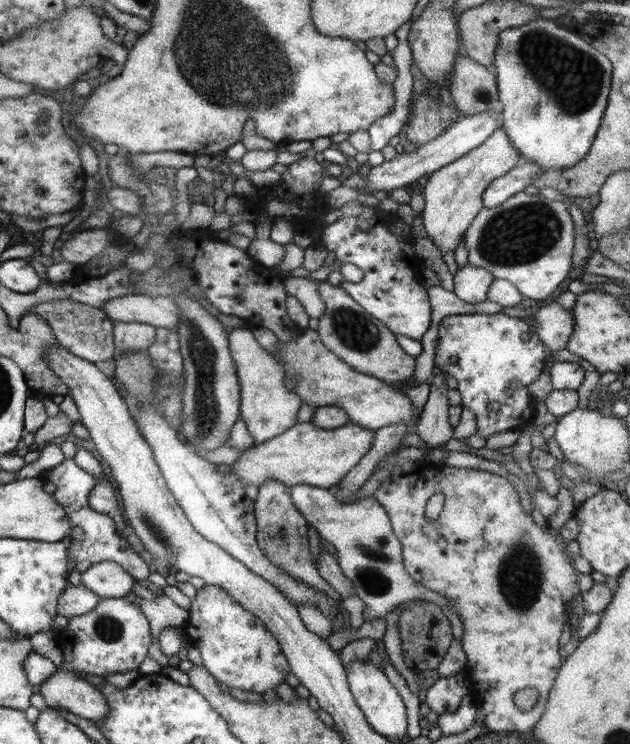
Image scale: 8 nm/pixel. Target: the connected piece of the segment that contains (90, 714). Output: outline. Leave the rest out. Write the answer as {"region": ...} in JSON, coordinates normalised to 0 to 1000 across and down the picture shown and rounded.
{"region":[[[92,898],[63,922],[73,949],[102,953],[121,962],[144,968],[156,976],[170,958],[170,944],[156,925],[117,903]]]}

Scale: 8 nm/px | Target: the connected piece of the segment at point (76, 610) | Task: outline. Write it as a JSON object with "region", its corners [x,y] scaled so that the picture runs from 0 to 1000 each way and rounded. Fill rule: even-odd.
{"region":[[[111,785],[95,801],[90,815],[92,825],[106,831],[130,828],[149,820],[159,808],[160,804],[133,786]]]}

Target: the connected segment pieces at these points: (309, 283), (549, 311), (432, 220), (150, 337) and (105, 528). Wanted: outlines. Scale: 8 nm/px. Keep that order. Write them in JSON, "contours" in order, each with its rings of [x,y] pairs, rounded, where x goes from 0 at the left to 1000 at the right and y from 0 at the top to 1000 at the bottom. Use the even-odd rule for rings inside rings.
{"contours":[[[[454,372],[449,380],[456,395],[476,405],[492,427],[506,429],[517,419],[519,411],[508,398],[505,379],[483,372]]],[[[881,405],[865,410],[848,423],[846,435],[856,456],[876,473],[884,473],[900,468],[911,446],[913,430],[906,417],[895,415]]],[[[794,171],[759,199],[746,202],[717,220],[710,220],[681,235],[675,253],[670,254],[676,270],[670,289],[670,310],[689,331],[700,339],[721,337],[752,292],[768,278],[767,262],[771,251],[827,216],[825,203],[813,194],[800,171]]],[[[222,433],[179,434],[179,458],[186,476],[205,470],[233,470],[244,462],[248,442]]],[[[103,616],[98,624],[92,624],[92,626],[86,626],[79,632],[76,645],[70,647],[70,649],[75,648],[89,653],[89,660],[81,664],[84,671],[102,684],[103,692],[116,704],[116,710],[127,710],[127,715],[133,720],[125,746],[121,750],[114,750],[121,754],[119,763],[124,767],[132,770],[148,758],[160,757],[162,754],[181,754],[195,761],[200,769],[210,773],[216,781],[233,778],[238,774],[246,758],[240,757],[230,747],[206,739],[203,728],[187,719],[187,711],[184,711],[184,703],[179,696],[143,683],[140,668],[144,664],[144,659],[156,651],[152,640],[129,632],[116,621],[116,616]]]]}

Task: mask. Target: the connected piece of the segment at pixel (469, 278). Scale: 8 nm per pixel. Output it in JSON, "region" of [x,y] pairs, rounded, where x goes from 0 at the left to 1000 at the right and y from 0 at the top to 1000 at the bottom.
{"region":[[[744,355],[727,362],[719,371],[719,394],[743,407],[770,405],[778,380],[787,375],[773,363]]]}

